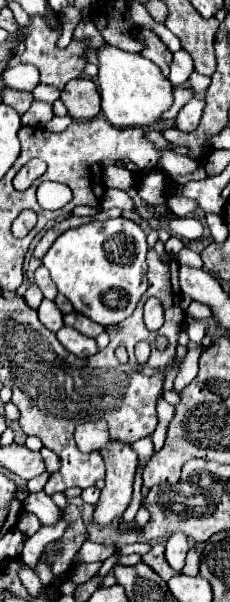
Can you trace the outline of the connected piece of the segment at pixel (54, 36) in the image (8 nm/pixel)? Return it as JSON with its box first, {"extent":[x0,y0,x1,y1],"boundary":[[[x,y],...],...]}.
{"extent":[20,16,86,90],"boundary":[[[34,16],[32,18],[32,32],[26,38],[26,50],[20,54],[20,62],[34,64],[40,70],[40,82],[50,84],[50,86],[56,86],[58,90],[62,90],[70,80],[78,78],[82,74],[82,70],[84,70],[84,64],[86,64],[84,58],[82,58],[82,54],[86,52],[86,46],[84,44],[72,40],[72,44],[68,48],[64,48],[64,50],[58,50],[56,48],[56,40],[60,38],[60,34],[62,34],[62,30],[60,32],[58,30],[54,32],[46,24],[46,20],[42,20],[40,16]]]}

